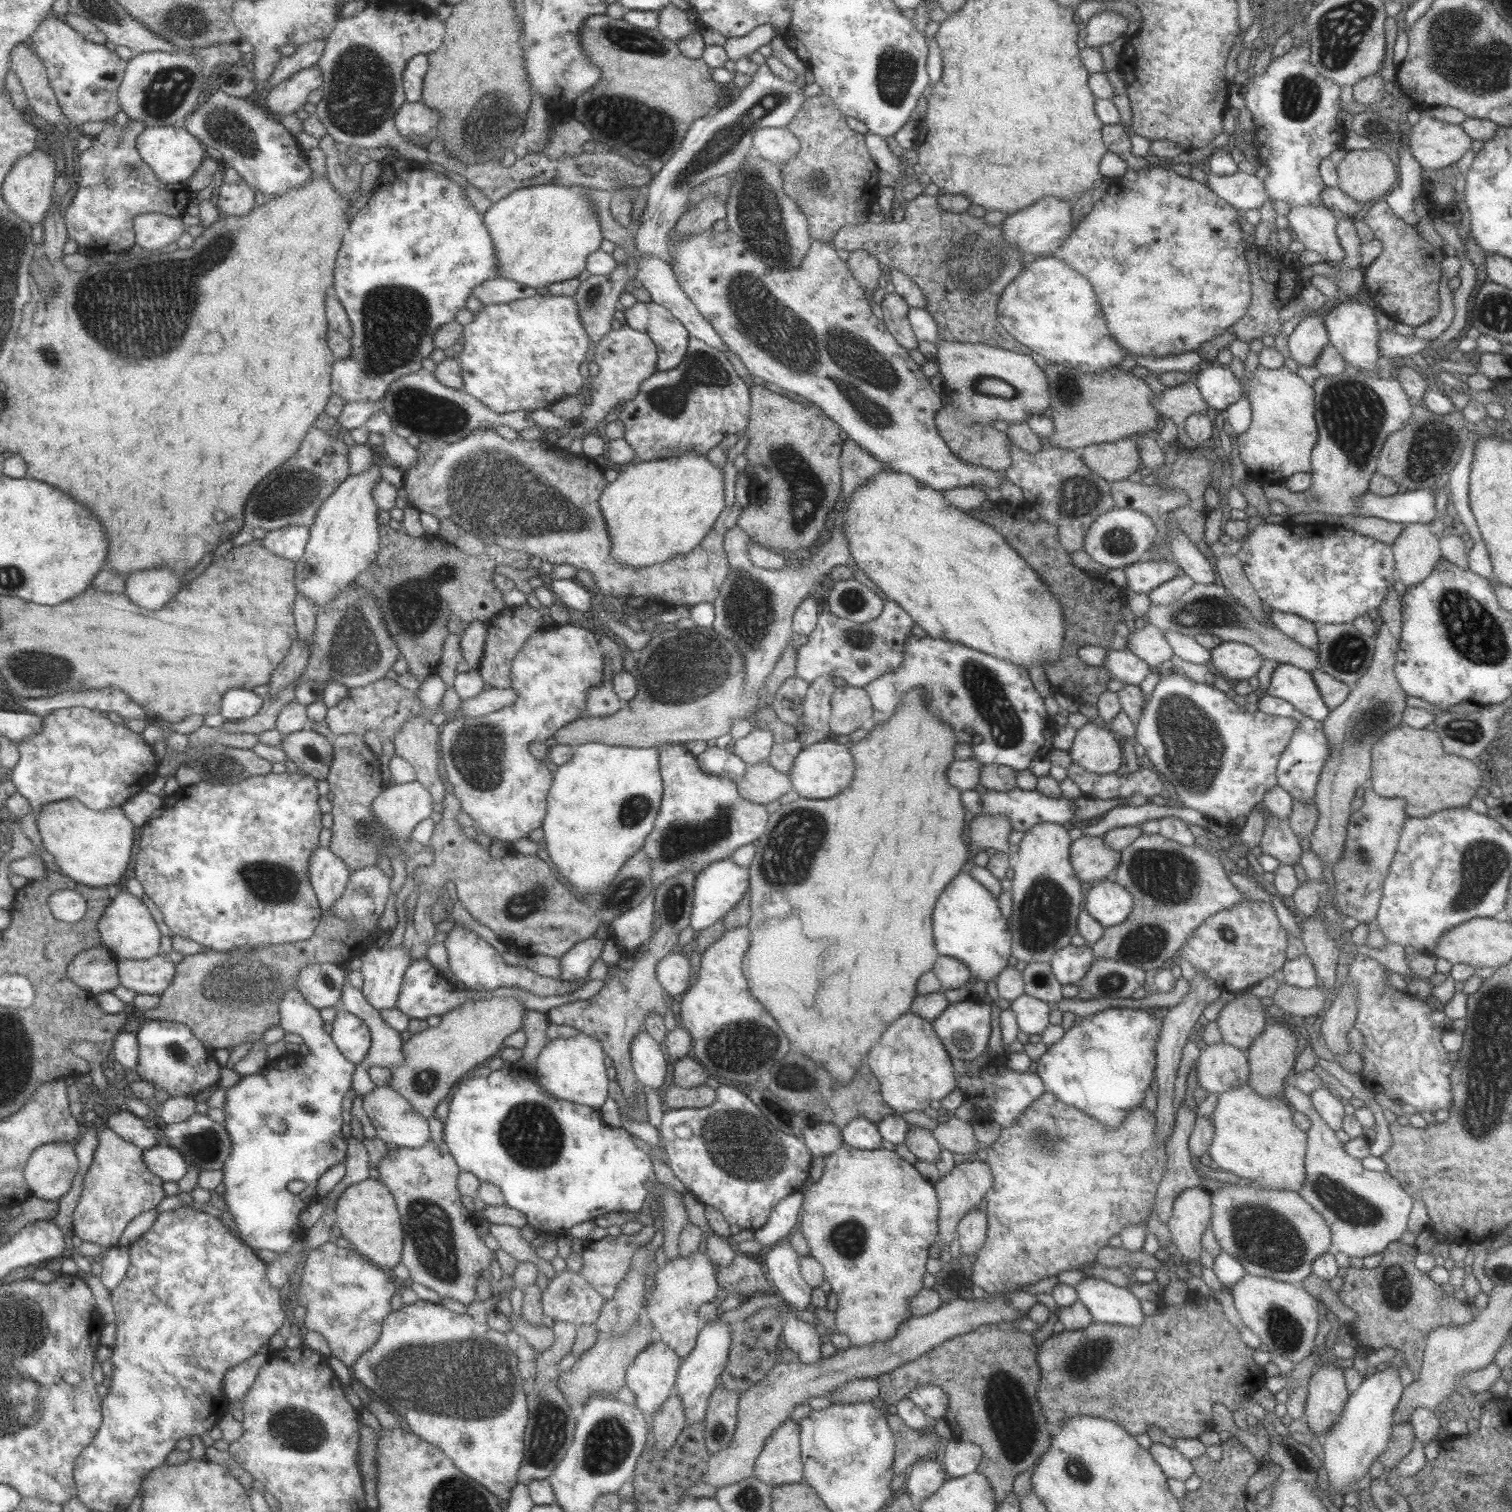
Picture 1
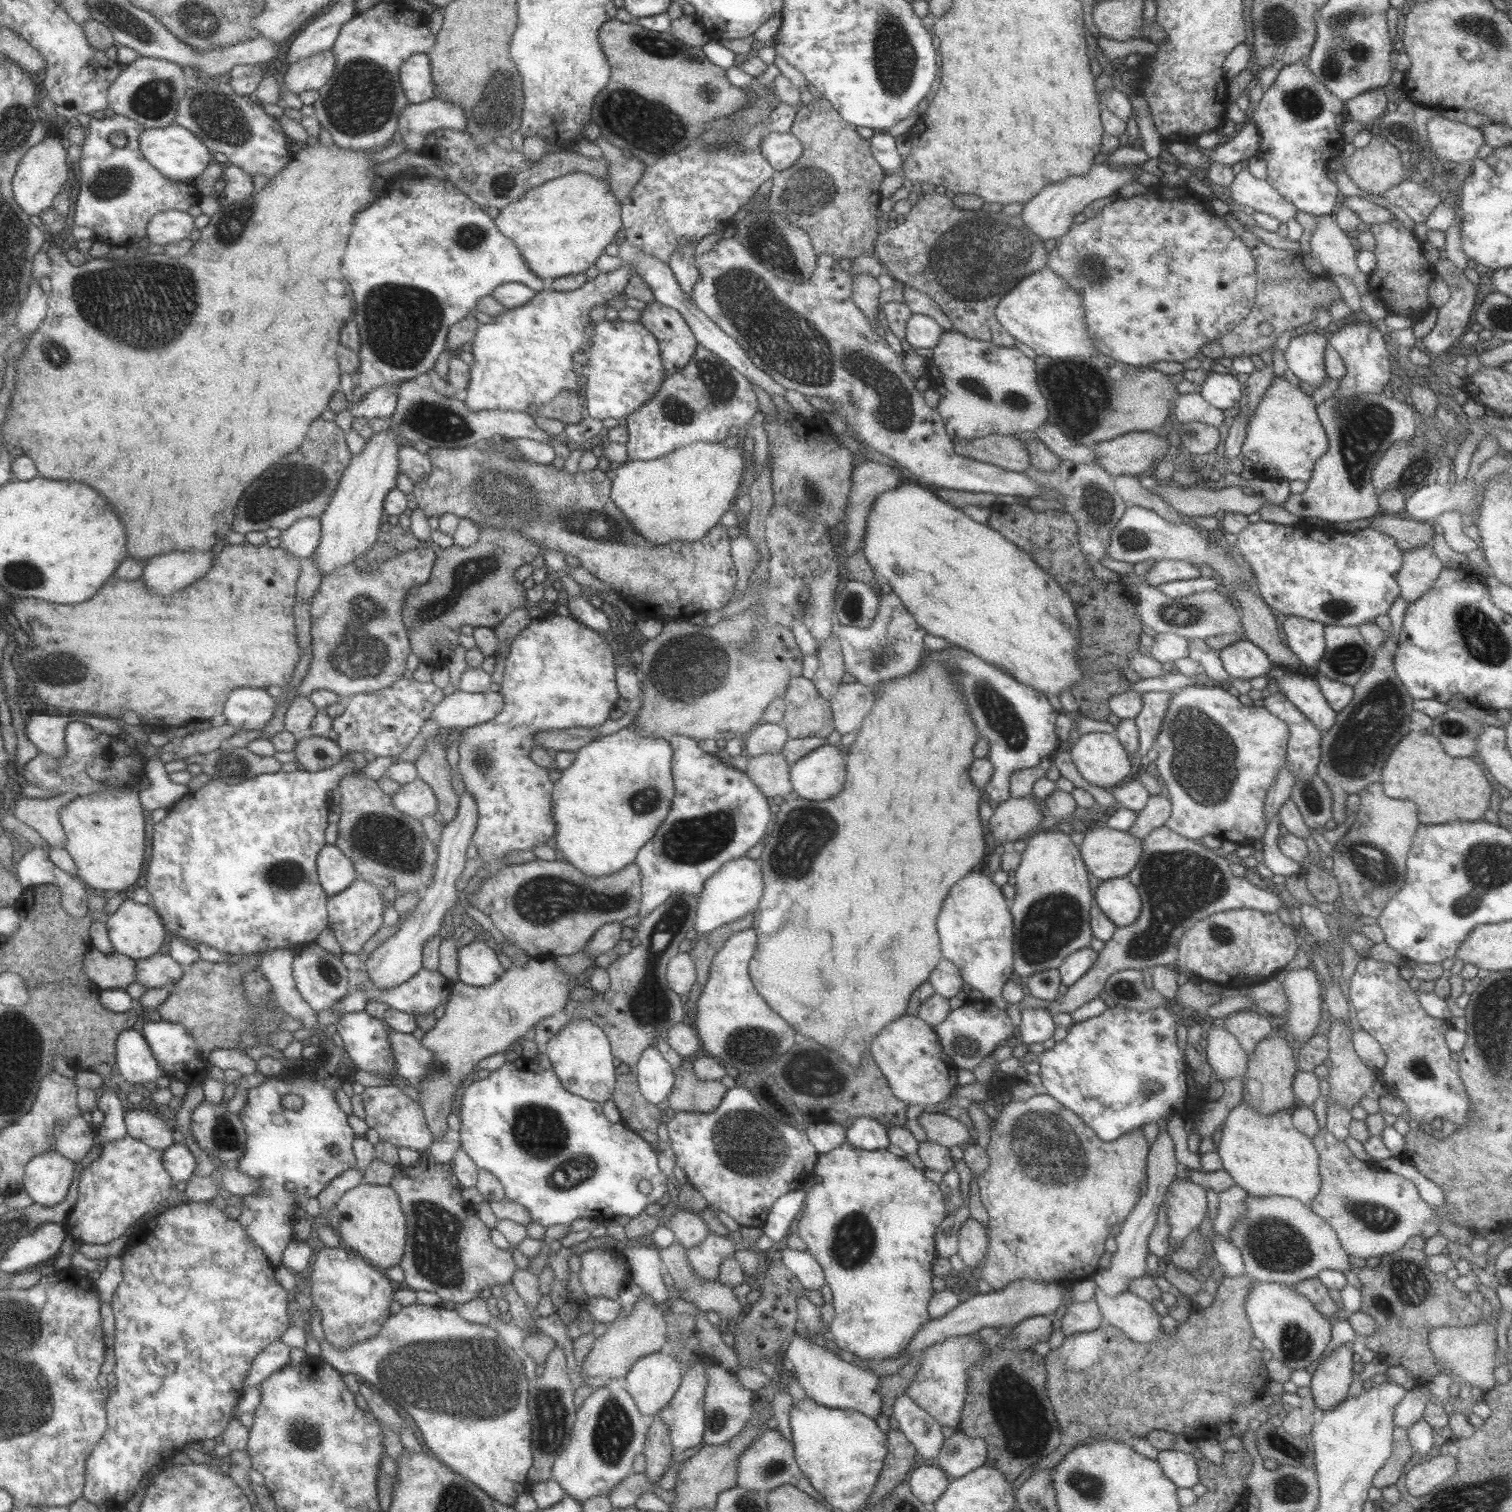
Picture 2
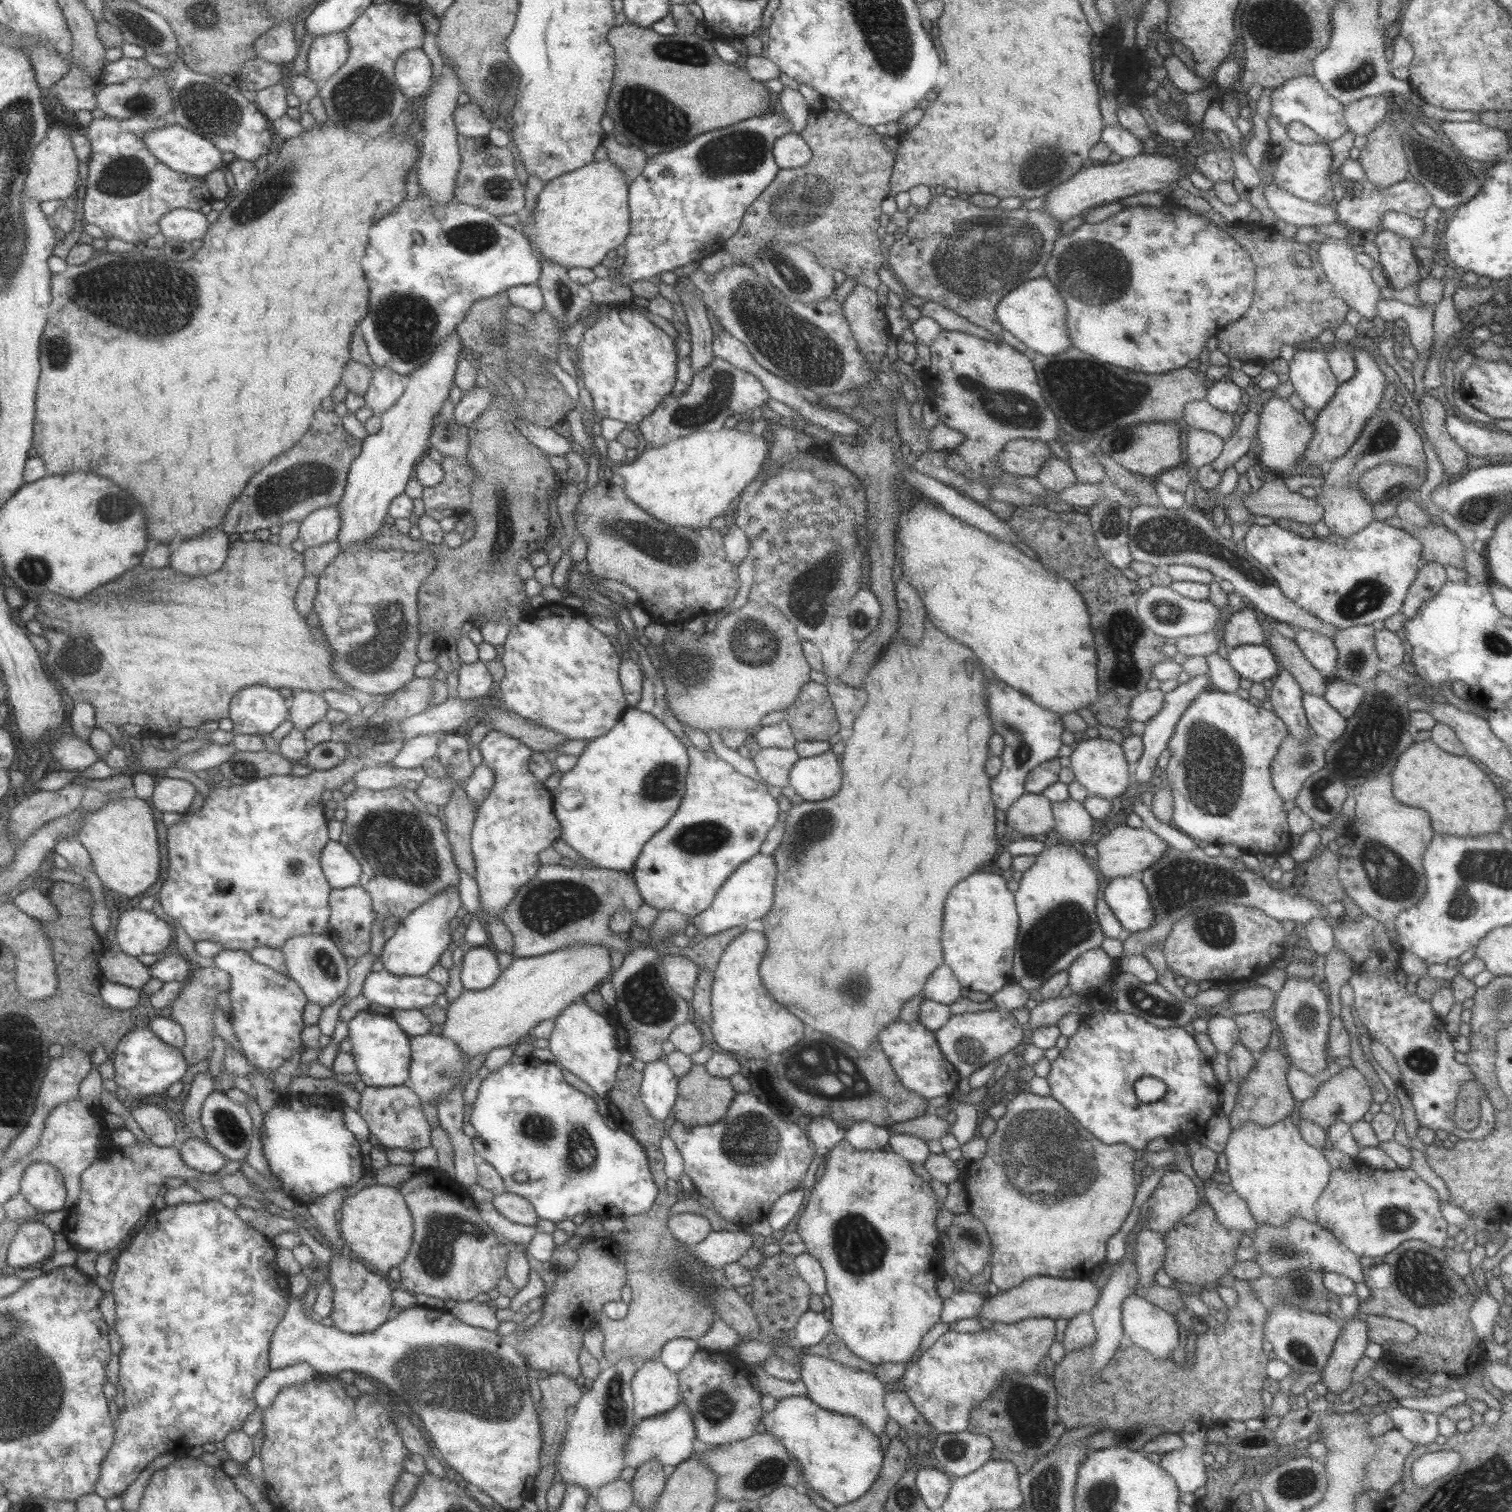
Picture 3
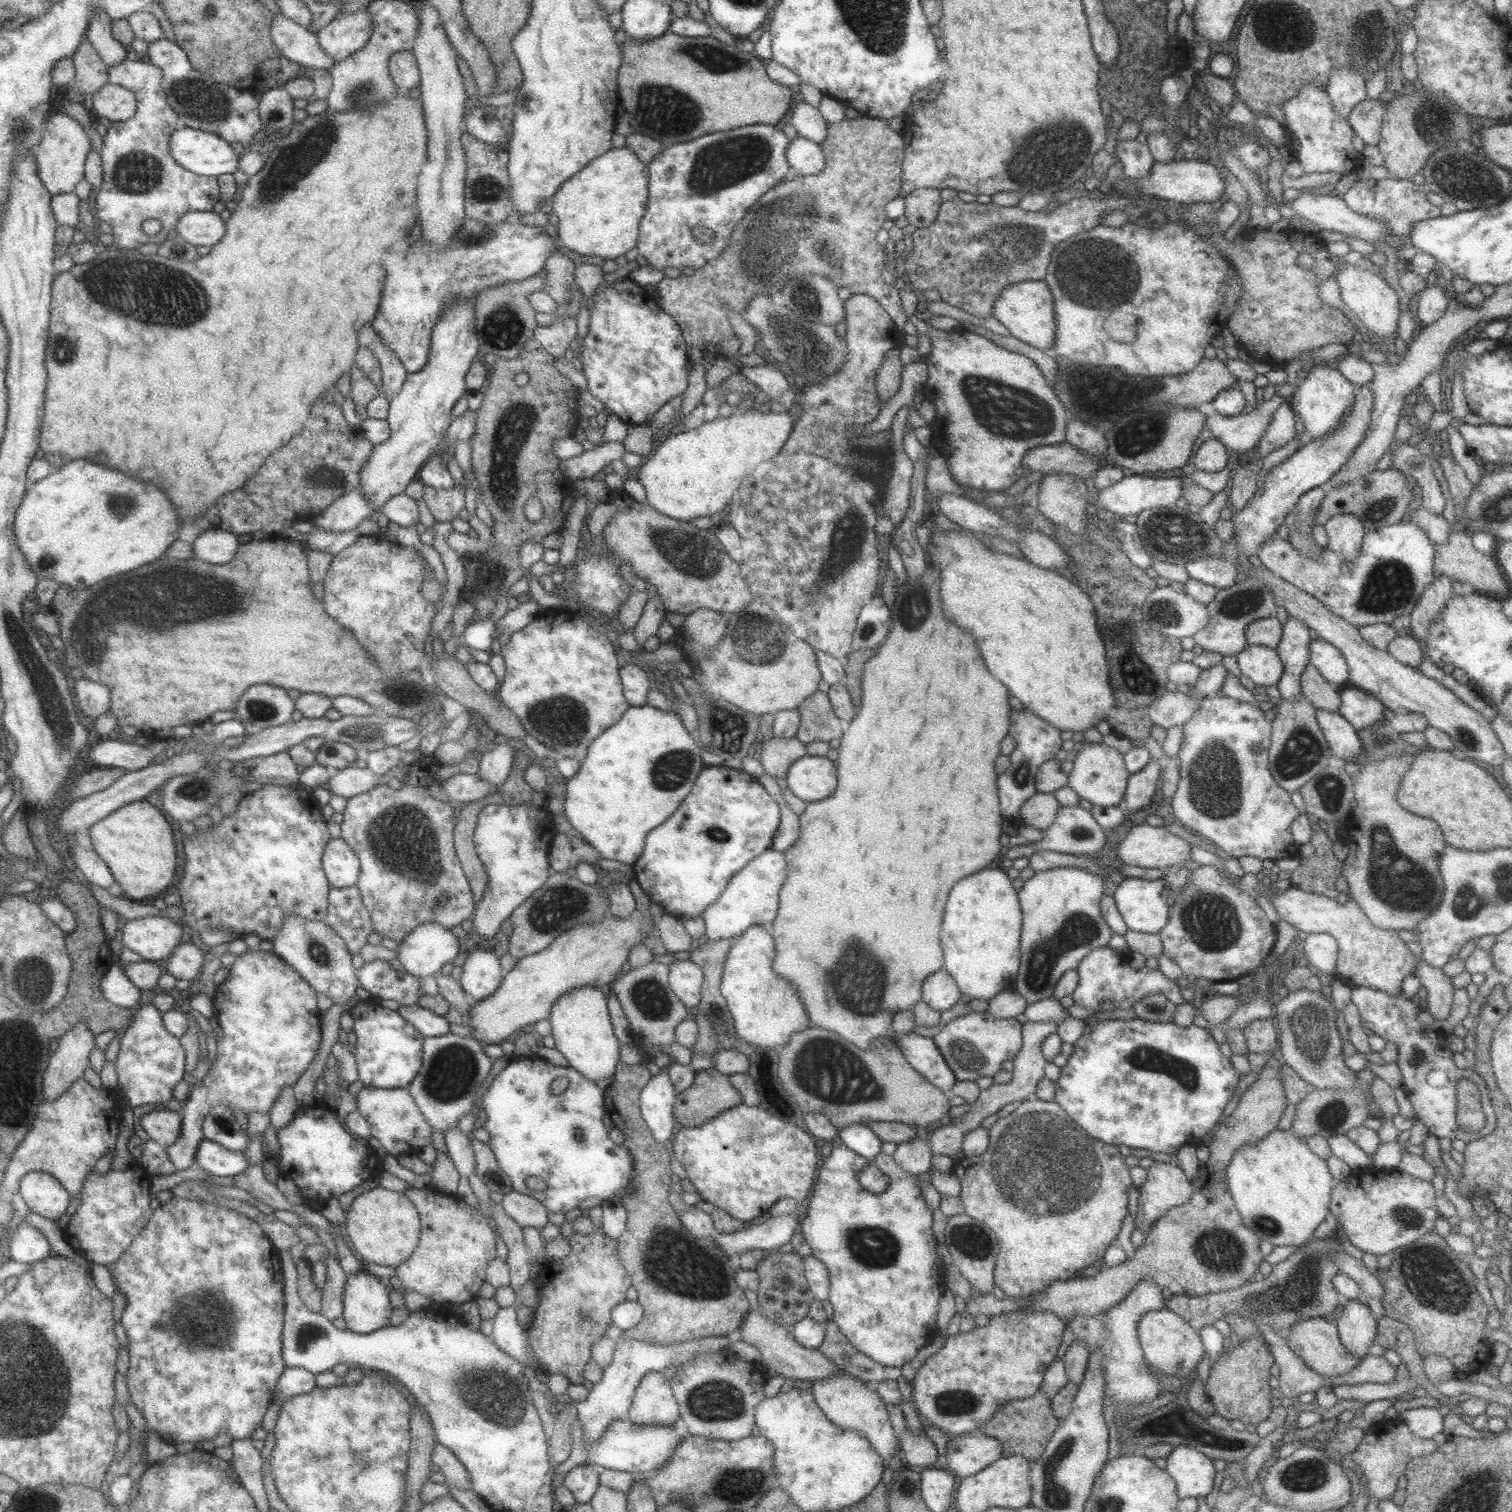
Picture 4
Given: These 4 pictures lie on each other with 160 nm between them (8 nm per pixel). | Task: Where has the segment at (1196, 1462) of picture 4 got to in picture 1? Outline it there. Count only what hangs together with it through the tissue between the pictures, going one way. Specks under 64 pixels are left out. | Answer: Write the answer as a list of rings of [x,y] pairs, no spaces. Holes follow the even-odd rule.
[[[1152,1443],[1149,1451],[1168,1478],[1185,1481],[1194,1474],[1191,1460],[1186,1458],[1175,1446],[1169,1447],[1165,1444]]]

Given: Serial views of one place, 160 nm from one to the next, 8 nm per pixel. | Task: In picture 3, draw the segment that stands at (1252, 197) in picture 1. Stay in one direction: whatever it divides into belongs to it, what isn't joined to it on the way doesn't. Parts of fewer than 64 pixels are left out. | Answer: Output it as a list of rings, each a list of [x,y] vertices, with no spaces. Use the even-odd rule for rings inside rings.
[[[1264,185],[1264,200],[1279,220],[1296,227],[1340,223],[1334,204],[1310,204],[1276,185]]]

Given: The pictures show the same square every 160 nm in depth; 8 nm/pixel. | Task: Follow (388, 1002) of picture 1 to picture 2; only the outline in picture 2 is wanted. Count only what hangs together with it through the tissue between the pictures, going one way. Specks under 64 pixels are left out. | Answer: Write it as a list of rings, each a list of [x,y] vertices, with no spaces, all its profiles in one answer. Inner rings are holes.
[[[465,792],[459,800],[456,816],[443,826],[438,846],[439,855],[434,884],[424,889],[419,896],[417,907],[409,913],[409,917],[398,932],[370,953],[365,960],[364,970],[368,972],[371,987],[381,988],[381,990],[396,988],[423,967],[424,943],[439,934],[445,914],[460,900],[460,896],[456,894],[455,884],[466,866],[466,848],[472,844],[472,838],[477,829],[477,820],[476,801],[471,794]]]

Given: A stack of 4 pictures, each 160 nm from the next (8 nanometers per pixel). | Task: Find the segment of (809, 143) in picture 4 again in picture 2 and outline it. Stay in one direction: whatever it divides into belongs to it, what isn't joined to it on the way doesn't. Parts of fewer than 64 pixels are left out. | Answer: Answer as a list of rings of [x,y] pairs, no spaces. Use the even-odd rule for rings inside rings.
[[[772,132],[762,140],[762,156],[776,171],[790,168],[802,152],[802,143],[791,133]]]

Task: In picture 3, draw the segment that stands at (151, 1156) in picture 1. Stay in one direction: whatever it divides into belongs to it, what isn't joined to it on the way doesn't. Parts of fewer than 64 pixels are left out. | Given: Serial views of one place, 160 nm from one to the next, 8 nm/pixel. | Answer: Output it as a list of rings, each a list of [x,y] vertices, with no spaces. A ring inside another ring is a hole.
[[[186,1137],[181,1146],[182,1156],[191,1168],[204,1172],[207,1176],[220,1173],[222,1168],[230,1164],[230,1158],[220,1152],[208,1140],[196,1137]]]

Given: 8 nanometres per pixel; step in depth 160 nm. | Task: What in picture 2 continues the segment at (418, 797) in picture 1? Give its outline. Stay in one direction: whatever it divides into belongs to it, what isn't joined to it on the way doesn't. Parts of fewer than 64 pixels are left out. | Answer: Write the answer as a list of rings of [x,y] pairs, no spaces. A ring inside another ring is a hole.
[[[421,778],[400,785],[391,795],[393,805],[406,816],[421,820],[424,816],[437,812],[437,798],[433,790]]]

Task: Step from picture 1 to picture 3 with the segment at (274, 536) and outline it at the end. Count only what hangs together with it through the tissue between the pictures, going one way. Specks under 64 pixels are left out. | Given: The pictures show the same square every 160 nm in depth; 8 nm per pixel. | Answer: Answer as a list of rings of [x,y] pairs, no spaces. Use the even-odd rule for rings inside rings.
[[[337,505],[320,508],[300,522],[297,539],[305,548],[326,544],[337,538],[341,530],[340,513]]]

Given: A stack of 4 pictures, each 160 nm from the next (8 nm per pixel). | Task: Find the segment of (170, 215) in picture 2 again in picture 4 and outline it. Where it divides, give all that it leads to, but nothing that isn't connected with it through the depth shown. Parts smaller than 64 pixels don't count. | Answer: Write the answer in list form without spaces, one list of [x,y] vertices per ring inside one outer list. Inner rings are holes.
[[[190,212],[177,227],[178,234],[196,246],[213,247],[228,231],[228,222],[216,212]]]

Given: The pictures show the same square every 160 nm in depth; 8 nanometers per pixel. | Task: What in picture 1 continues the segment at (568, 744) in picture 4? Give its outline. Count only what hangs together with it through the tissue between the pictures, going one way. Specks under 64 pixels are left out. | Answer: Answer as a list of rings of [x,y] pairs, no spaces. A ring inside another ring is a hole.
[[[569,623],[547,626],[544,631],[530,636],[514,657],[511,682],[518,694],[514,704],[477,717],[453,715],[444,723],[439,746],[445,780],[460,801],[461,812],[474,819],[477,832],[481,831],[492,841],[498,839],[514,844],[522,838],[528,838],[535,828],[541,828],[554,772],[533,756],[529,744],[535,740],[550,742],[553,734],[565,724],[584,717],[588,690],[592,686],[602,686],[603,666],[603,651],[595,632]]]

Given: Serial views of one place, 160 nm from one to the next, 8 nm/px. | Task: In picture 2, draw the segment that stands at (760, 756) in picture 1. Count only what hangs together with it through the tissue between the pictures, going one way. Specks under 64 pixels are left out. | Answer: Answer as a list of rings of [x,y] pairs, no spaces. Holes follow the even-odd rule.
[[[761,722],[746,735],[747,757],[781,753],[788,739],[787,730],[778,723]]]

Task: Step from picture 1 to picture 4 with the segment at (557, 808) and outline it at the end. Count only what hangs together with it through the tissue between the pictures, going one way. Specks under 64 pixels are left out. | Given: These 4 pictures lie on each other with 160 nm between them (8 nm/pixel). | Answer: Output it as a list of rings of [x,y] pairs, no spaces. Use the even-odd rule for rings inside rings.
[[[648,704],[641,707],[630,706],[626,712],[623,712],[623,717],[618,720],[616,724],[607,728],[596,740],[592,741],[592,744],[587,748],[586,758],[581,762],[581,767],[578,769],[578,772],[565,782],[564,814],[568,822],[578,830],[580,837],[584,837],[584,841],[594,847],[602,858],[618,860],[618,862],[622,862],[622,864],[630,864],[630,866],[633,866],[638,860],[638,857],[643,853],[646,835],[654,828],[660,827],[663,822],[666,822],[666,820],[674,814],[678,806],[680,806],[680,803],[690,794],[698,773],[701,771],[701,768],[705,766],[701,758],[702,753],[703,748],[698,743],[695,734],[687,731],[686,727],[682,725],[680,715],[678,716],[674,710],[658,710]]]

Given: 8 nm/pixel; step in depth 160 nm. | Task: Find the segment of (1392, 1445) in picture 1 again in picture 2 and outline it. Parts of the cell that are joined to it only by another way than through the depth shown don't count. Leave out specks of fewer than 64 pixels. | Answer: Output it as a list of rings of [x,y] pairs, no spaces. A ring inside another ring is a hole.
[[[1395,1427],[1392,1454],[1374,1476],[1372,1485],[1382,1489],[1396,1484],[1414,1460],[1415,1451],[1409,1441],[1409,1430],[1404,1427]]]

